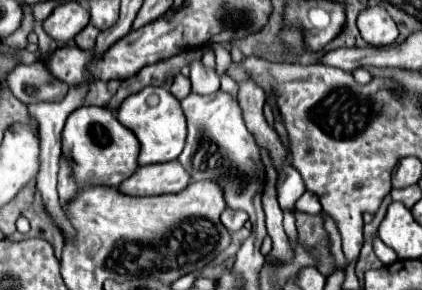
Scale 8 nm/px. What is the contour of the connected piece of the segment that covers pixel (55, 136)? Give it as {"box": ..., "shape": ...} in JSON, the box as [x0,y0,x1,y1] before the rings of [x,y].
{"box":[26,85,88,237],"shape":[[[76,85],[76,87],[70,87],[68,89],[68,95],[62,99],[62,101],[56,101],[56,103],[34,103],[34,105],[26,105],[28,107],[28,113],[38,121],[42,121],[40,125],[40,161],[42,161],[42,167],[40,167],[40,177],[38,177],[38,183],[36,183],[36,189],[40,191],[42,195],[42,201],[46,205],[46,211],[50,213],[52,221],[68,235],[72,237],[72,225],[68,223],[68,219],[64,217],[62,209],[60,209],[60,201],[58,201],[58,191],[56,191],[56,175],[58,175],[58,157],[60,157],[60,147],[62,147],[62,129],[64,129],[64,123],[68,119],[68,115],[78,109],[82,105],[82,99],[86,95],[86,87],[88,85]]]}

